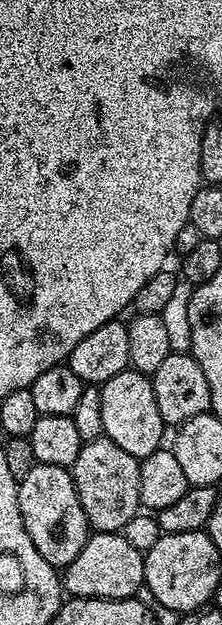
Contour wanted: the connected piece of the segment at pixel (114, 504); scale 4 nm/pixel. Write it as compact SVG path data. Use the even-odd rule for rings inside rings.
M104 435L82 444L79 459L75 459L71 472L79 503L93 533L121 533L126 523L142 508L139 499L140 470L138 458L127 455L119 443Z

